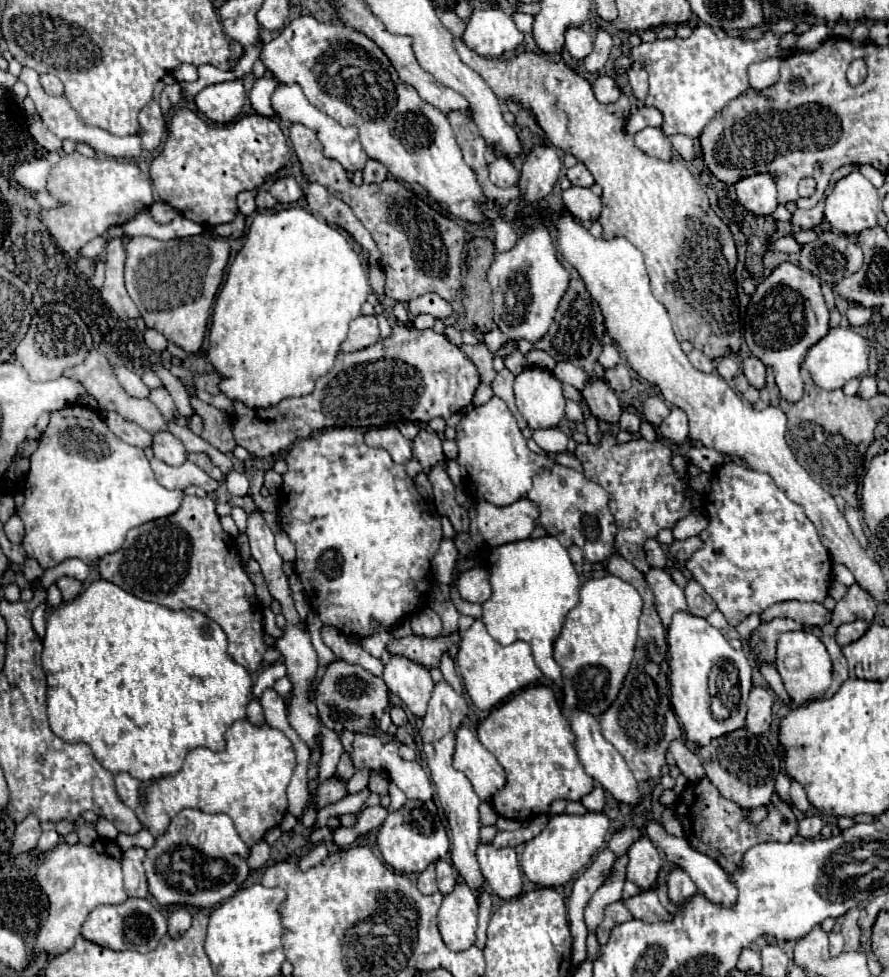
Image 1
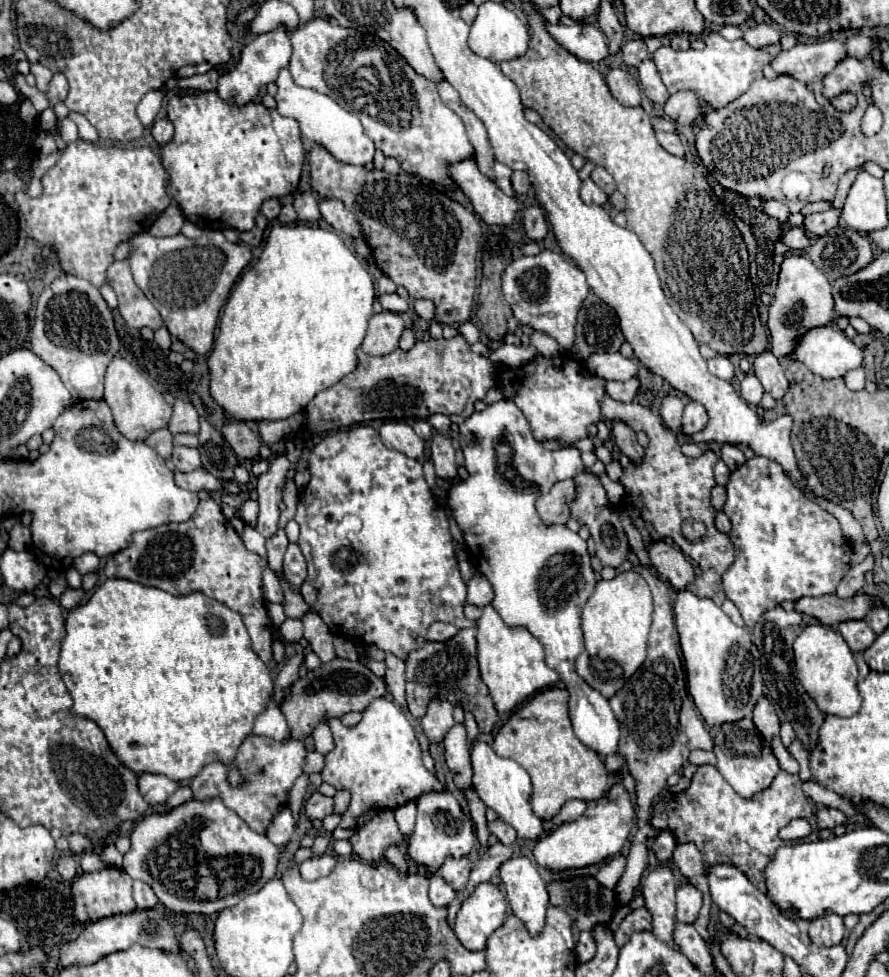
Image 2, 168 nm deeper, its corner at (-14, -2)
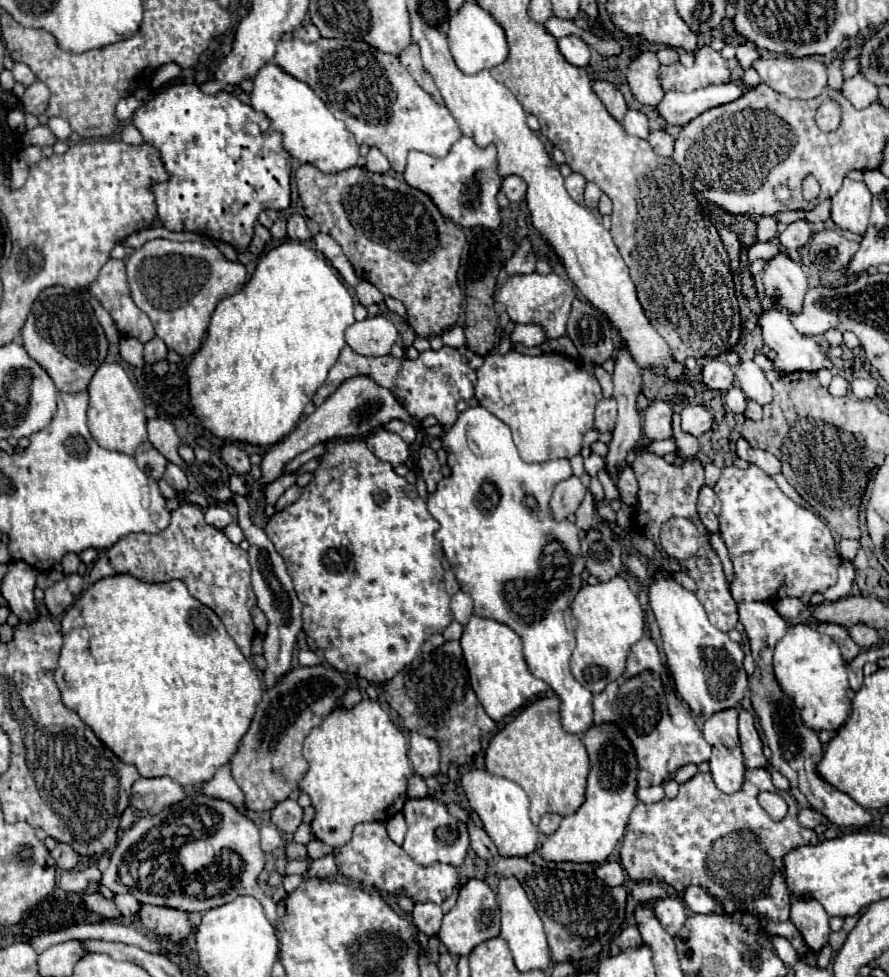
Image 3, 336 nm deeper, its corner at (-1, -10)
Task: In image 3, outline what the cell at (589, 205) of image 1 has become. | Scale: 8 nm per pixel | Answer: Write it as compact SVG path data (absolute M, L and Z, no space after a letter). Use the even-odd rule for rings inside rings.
M571 173L567 179L565 179L565 189L567 193L571 195L573 201L577 203L583 203L583 189L585 189L585 177L579 175L579 173Z

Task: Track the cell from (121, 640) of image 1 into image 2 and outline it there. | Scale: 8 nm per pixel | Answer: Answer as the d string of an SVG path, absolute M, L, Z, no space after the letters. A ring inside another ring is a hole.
M106 579L94 591L94 595L88 599L88 603L70 611L70 615L66 617L66 637L62 641L58 669L60 669L60 675L66 683L68 693L74 699L72 713L96 721L98 727L104 731L112 751L118 755L118 759L126 767L130 767L136 773L160 773L160 775L166 775L168 779L174 779L174 781L194 779L204 769L204 765L208 765L212 761L220 761L224 765L232 763L236 753L238 753L238 747L252 733L256 717L262 711L266 711L266 707L274 695L272 677L268 675L268 669L262 663L262 659L252 651L250 635L248 635L248 631L246 631L246 627L244 627L244 623L236 611L228 609L226 605L218 603L216 599L212 599L200 591L192 591L188 595L170 595L162 589L140 585L140 583L134 583L128 579Z

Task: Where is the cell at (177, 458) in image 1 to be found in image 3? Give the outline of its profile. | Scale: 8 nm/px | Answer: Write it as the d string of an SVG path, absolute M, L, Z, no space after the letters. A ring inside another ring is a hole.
M167 463L167 469L165 469L165 481L173 487L173 489L179 489L179 491L185 491L187 489L187 473L181 469L181 467L177 467L175 463Z

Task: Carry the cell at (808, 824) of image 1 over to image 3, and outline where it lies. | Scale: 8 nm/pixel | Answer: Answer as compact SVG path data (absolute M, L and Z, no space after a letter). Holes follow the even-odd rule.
M801 809L797 819L799 819L799 825L803 825L807 829L815 829L817 825L823 823L823 815L819 811L815 811L815 809Z

